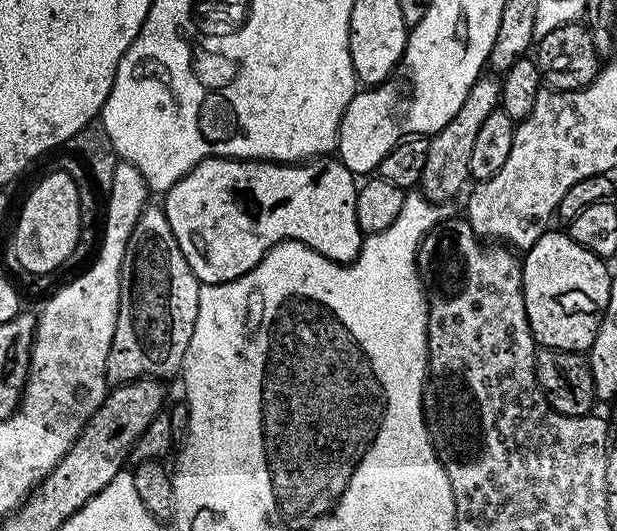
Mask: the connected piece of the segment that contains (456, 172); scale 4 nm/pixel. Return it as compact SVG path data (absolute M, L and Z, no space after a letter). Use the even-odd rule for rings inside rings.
M482 75L473 83L463 106L459 106L459 114L455 114L455 118L451 118L451 122L447 122L443 130L434 132L429 140L427 166L423 166L419 192L431 201L446 202L464 186L465 180L470 179L469 162L475 134L479 134L479 126L483 126L487 114L494 112L501 103L500 79L488 75Z

